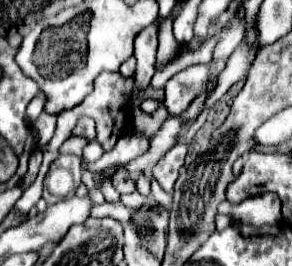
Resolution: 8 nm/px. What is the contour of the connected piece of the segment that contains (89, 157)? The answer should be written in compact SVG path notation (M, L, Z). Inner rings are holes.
M91 141L91 143L85 147L85 161L87 161L87 163L93 163L93 161L97 161L103 153L105 153L105 151L101 149L101 145L99 145L97 141Z

